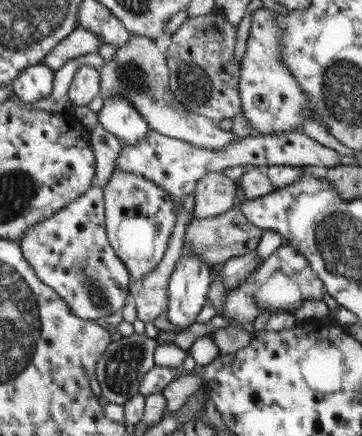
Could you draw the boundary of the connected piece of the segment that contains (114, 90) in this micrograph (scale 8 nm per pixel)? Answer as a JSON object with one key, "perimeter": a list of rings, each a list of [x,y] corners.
{"perimeter":[[[132,36],[121,47],[115,58],[109,60],[102,68],[102,93],[106,99],[110,95],[124,95],[132,101],[134,108],[142,113],[154,131],[172,138],[186,140],[198,148],[222,150],[230,146],[237,136],[232,129],[223,130],[220,126],[204,115],[198,115],[187,110],[183,102],[174,99],[170,86],[170,68],[166,54],[158,44],[148,36]]]}

